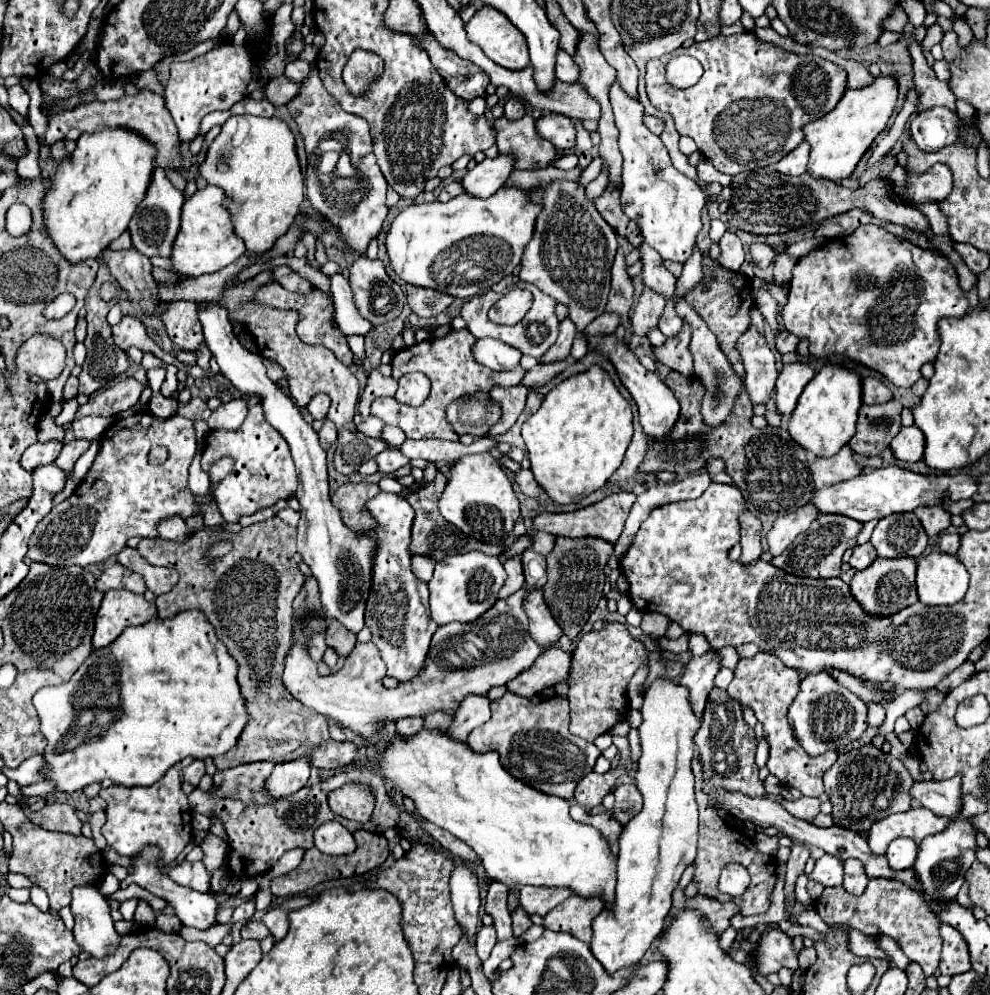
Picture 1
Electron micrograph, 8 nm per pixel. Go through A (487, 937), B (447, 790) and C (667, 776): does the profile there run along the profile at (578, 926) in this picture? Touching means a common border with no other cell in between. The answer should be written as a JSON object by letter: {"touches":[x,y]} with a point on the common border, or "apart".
{"A":"apart","B":{"touches":[590,897]},"C":{"touches":[591,927]}}

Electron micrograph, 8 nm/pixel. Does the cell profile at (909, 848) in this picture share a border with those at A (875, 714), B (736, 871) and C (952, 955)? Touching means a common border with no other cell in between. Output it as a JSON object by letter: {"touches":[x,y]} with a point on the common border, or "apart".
{"A":"apart","B":"apart","C":"apart"}

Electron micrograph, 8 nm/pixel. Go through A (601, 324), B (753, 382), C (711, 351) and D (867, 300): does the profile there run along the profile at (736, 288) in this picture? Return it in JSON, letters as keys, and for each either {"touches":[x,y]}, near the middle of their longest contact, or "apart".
{"A":"apart","B":{"touches":[738,350]},"C":{"touches":[715,336]},"D":"apart"}

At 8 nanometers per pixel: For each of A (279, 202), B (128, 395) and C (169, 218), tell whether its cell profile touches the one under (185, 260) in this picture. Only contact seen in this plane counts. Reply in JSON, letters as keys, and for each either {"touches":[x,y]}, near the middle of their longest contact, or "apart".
{"A":{"touches":[229,215]},"B":"apart","C":{"touches":[178,228]}}

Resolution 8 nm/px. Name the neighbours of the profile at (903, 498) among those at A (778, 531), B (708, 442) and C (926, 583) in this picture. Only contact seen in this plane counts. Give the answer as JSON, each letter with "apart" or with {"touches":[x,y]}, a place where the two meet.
{"A":{"touches":[814,506]},"B":{"touches":[811,495]},"C":"apart"}

